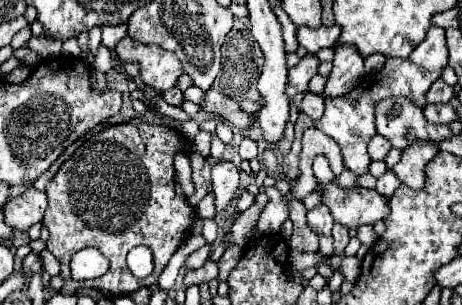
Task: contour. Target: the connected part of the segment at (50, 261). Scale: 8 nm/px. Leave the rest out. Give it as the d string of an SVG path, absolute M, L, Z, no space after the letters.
M45 249L42 253L40 253L40 257L44 267L48 269L48 273L50 273L50 275L56 275L56 269L60 267L60 263L54 257L54 255L52 255L52 253Z

